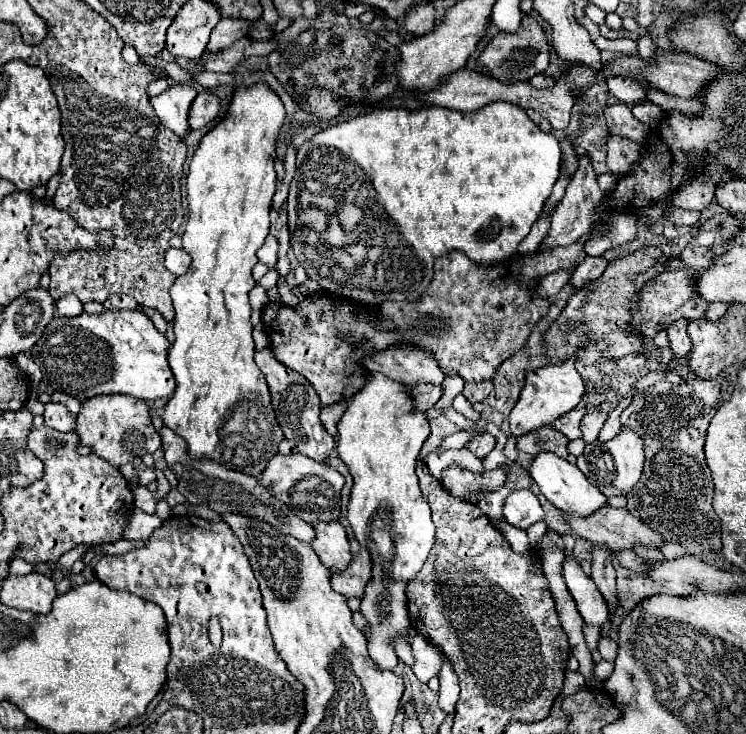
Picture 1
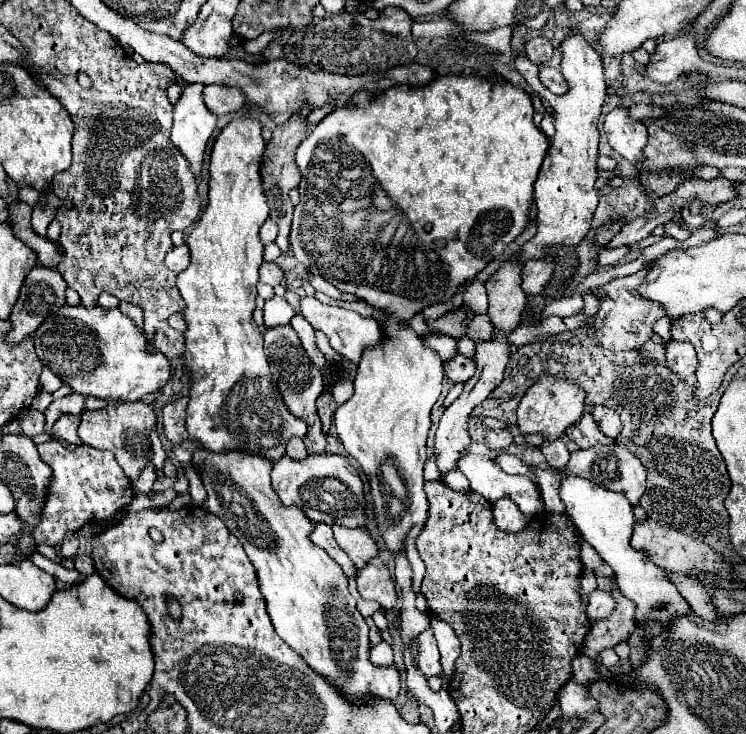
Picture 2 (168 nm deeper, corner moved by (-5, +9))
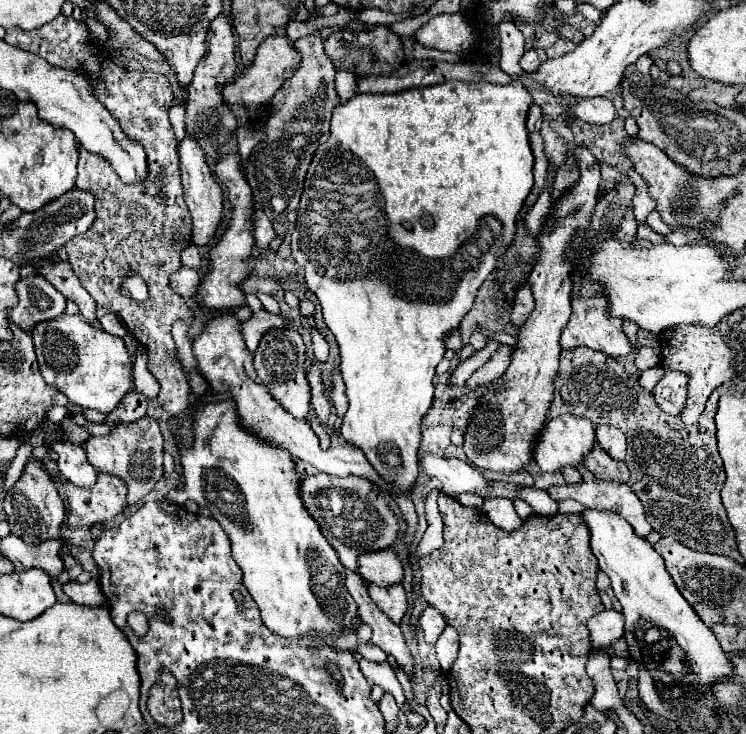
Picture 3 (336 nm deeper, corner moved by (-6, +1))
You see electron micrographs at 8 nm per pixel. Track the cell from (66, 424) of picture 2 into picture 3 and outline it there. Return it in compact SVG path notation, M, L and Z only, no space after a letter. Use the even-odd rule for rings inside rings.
M54 442L52 444L52 450L54 454L58 456L56 458L56 464L58 464L58 470L62 472L62 476L78 486L78 488L90 488L90 484L96 482L98 474L96 470L88 464L86 460L86 454L80 446L76 444L66 444L66 442Z

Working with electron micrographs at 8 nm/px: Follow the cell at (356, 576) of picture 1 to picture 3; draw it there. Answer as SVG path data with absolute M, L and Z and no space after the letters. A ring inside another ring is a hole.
M372 584L368 588L370 598L376 602L376 606L394 622L400 624L406 610L408 610L408 600L406 600L406 592L400 584L390 586L390 588L380 588L376 584Z

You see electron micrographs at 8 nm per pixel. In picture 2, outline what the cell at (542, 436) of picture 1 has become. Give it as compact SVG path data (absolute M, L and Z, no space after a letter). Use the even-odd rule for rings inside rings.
M549 440L541 446L543 456L547 458L547 462L551 464L551 468L563 468L569 460L569 452L563 444L563 440Z

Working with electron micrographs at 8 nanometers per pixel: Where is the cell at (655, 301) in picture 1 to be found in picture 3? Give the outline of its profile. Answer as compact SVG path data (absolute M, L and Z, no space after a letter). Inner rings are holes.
M594 296L594 298L576 298L572 300L572 314L568 324L562 328L560 334L560 346L564 350L568 348L576 348L576 346L588 346L592 350L600 350L612 358L618 356L626 356L632 352L632 346L628 342L628 338L622 332L622 320L620 318L610 318L606 314L608 308L608 300L604 296Z

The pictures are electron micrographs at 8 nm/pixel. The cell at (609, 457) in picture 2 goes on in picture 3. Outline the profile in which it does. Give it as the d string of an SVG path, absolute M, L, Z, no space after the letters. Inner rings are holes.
M592 480L592 482L580 482L574 486L558 486L558 488L550 488L550 496L554 500L564 500L564 498L574 498L578 502L582 502L586 508L596 508L596 510L610 510L616 512L620 516L624 516L624 520L628 520L628 524L632 524L632 530L636 532L636 536L646 538L652 532L652 526L646 522L644 516L644 508L638 500L638 496L628 488L628 484L618 484L618 482L608 482L608 480Z

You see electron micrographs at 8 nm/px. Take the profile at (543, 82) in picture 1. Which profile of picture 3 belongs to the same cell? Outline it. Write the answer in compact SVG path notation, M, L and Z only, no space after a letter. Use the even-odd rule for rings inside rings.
M586 98L586 100L580 100L574 106L574 112L576 112L578 120L582 120L586 124L594 124L594 126L608 124L608 122L612 122L616 118L614 104L608 98Z

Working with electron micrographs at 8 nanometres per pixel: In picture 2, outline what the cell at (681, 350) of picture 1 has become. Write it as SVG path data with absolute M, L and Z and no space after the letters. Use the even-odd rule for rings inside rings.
M669 340L667 344L667 366L681 376L681 380L687 380L697 370L697 356L691 342L679 342Z

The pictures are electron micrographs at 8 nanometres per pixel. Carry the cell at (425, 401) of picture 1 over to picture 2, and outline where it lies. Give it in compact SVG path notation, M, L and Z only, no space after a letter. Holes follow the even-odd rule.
M457 354L453 360L443 364L443 370L445 370L445 380L447 382L451 382L451 384L465 382L475 372L475 360L467 360L461 354Z

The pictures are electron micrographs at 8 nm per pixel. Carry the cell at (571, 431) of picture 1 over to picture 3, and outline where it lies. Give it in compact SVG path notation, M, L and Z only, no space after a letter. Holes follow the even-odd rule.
M598 444L592 448L592 452L584 458L584 466L600 480L612 480L612 482L628 482L630 472L624 462L612 460Z

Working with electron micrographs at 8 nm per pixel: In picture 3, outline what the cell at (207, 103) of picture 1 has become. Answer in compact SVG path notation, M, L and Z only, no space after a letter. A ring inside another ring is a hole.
M268 36L268 40L264 40L264 44L260 44L260 48L256 50L256 60L252 62L252 66L248 66L232 84L228 84L222 94L230 106L252 106L252 104L260 106L276 94L276 90L284 84L284 80L292 76L292 72L296 72L298 66L300 66L300 52L294 50L288 38Z

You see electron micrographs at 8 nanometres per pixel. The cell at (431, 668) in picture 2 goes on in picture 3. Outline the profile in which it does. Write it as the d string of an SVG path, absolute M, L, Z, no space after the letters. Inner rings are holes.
M428 606L428 608L422 612L422 616L420 616L420 624L422 624L424 640L426 640L428 644L436 644L438 636L442 634L442 630L444 630L444 626L446 626L446 620L444 620L444 616L442 616L436 608Z

